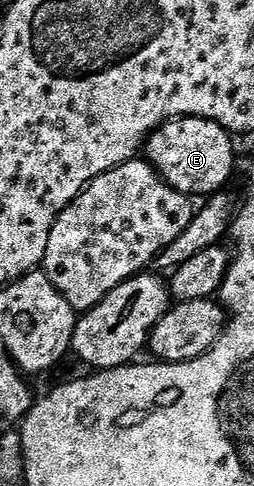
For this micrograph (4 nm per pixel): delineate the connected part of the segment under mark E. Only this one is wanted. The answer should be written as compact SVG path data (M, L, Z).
M177 117L148 137L145 157L177 191L203 199L220 192L235 173L235 145L231 141L234 141L232 134L209 119Z

